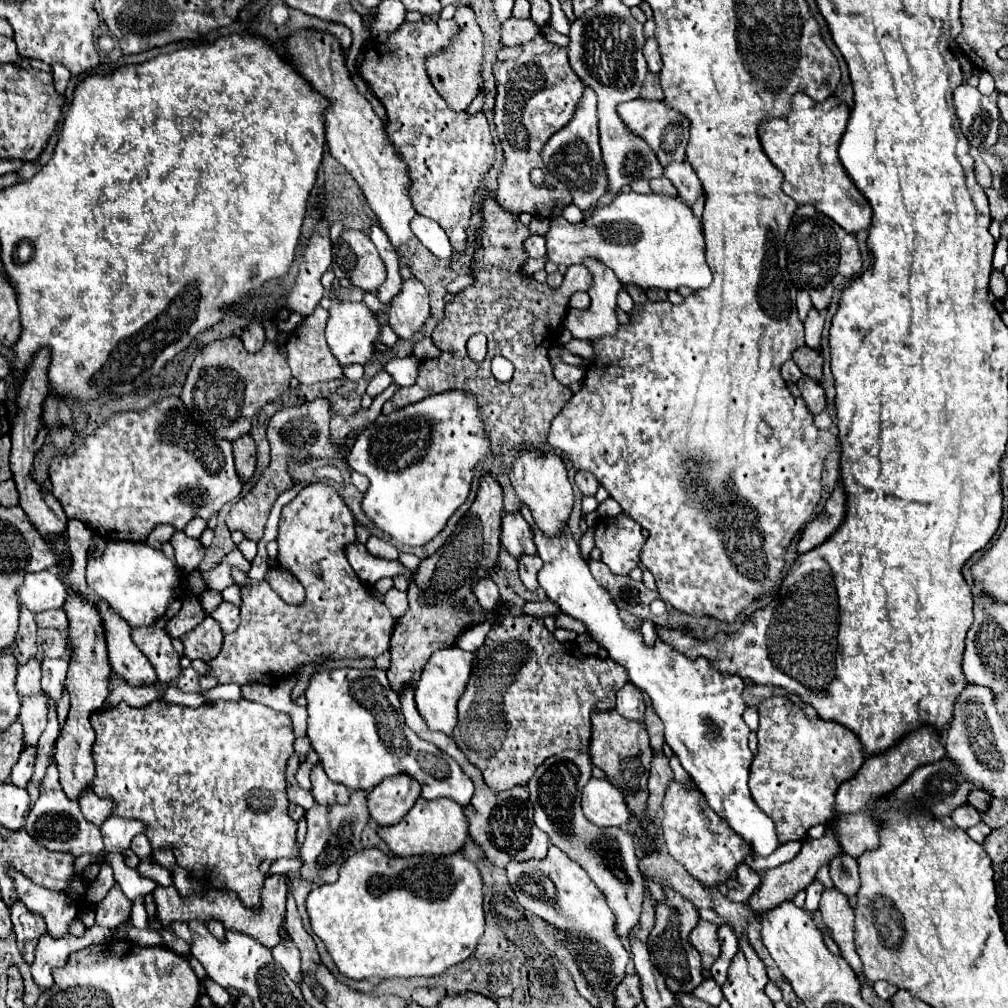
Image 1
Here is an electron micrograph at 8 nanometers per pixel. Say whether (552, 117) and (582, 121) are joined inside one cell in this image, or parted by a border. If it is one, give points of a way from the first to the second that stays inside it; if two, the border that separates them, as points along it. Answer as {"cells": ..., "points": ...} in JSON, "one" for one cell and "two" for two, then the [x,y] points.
{"cells":"two","points":[[548,174],[548,170],[540,159],[541,150],[555,132],[566,127],[573,119],[577,104],[584,92],[584,85]]}

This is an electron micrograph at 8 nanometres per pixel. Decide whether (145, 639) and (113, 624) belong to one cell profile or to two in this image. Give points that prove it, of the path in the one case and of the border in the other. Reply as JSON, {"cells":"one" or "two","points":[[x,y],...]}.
{"cells":"two","points":[[132,629],[130,633],[131,638],[153,665],[158,681]]}

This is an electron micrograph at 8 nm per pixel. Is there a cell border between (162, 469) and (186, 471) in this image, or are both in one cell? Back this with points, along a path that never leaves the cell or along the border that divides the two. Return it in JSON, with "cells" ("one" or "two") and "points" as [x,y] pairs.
{"cells":"one","points":[[173,479]]}

